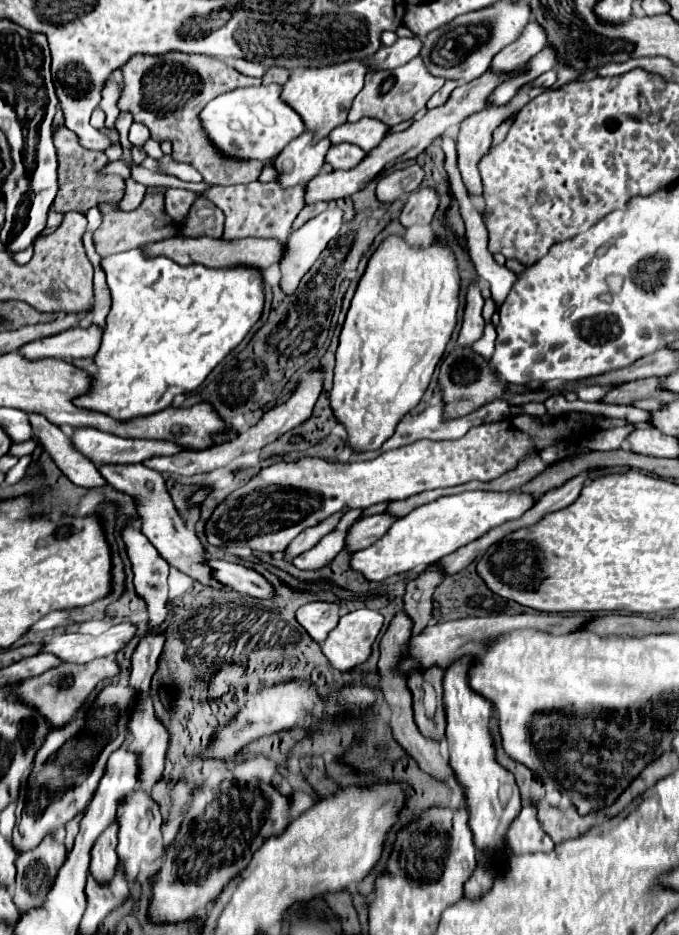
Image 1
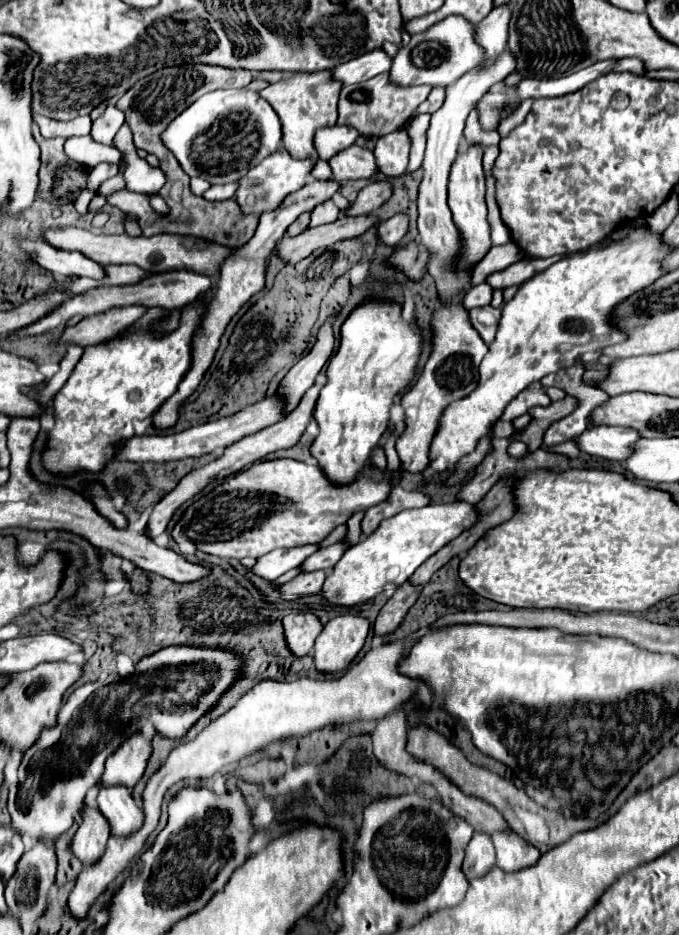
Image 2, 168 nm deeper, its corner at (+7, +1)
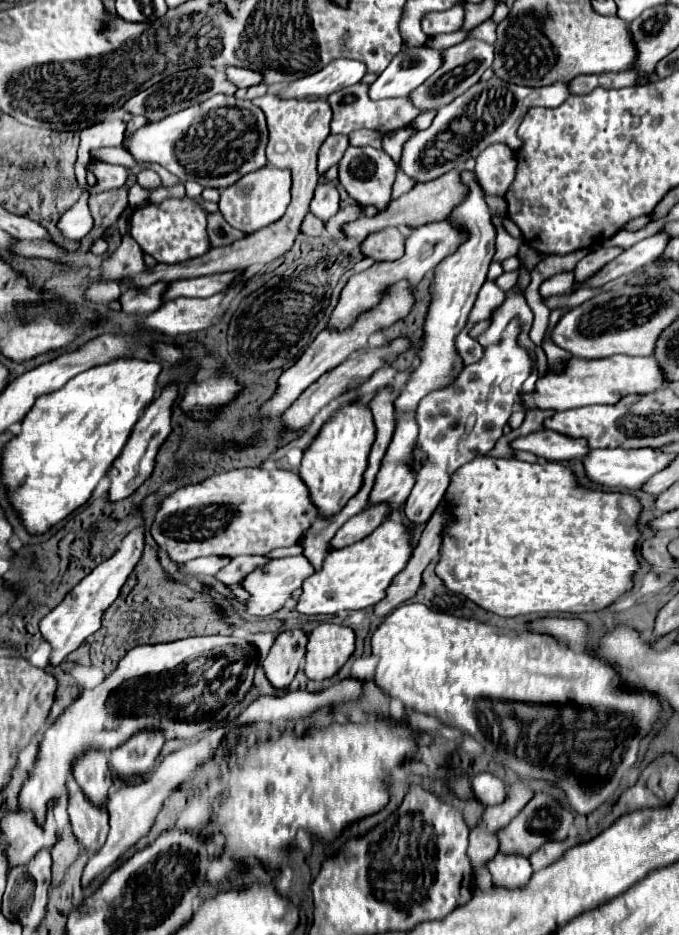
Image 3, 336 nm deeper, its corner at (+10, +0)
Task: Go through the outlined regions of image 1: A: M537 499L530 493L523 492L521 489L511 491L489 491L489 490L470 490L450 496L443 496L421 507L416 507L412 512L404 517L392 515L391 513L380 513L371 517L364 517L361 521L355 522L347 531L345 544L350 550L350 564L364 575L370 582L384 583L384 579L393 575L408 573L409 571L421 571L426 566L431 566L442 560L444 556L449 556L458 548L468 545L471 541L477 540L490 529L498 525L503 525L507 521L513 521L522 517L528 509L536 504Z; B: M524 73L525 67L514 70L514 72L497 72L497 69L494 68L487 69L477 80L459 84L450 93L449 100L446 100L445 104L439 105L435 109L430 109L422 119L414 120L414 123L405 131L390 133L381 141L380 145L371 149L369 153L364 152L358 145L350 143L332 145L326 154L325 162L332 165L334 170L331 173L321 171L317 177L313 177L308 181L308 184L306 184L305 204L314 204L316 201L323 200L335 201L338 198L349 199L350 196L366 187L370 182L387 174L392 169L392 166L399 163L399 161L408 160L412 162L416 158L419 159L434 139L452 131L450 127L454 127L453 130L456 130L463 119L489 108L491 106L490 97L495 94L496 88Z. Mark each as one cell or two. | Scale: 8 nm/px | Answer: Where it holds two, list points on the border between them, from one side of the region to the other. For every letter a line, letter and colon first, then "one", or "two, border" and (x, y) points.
A: two, border (401, 518), (398, 518), (375, 542), (352, 553)
B: two, border (366, 153), (351, 168), (334, 170)

